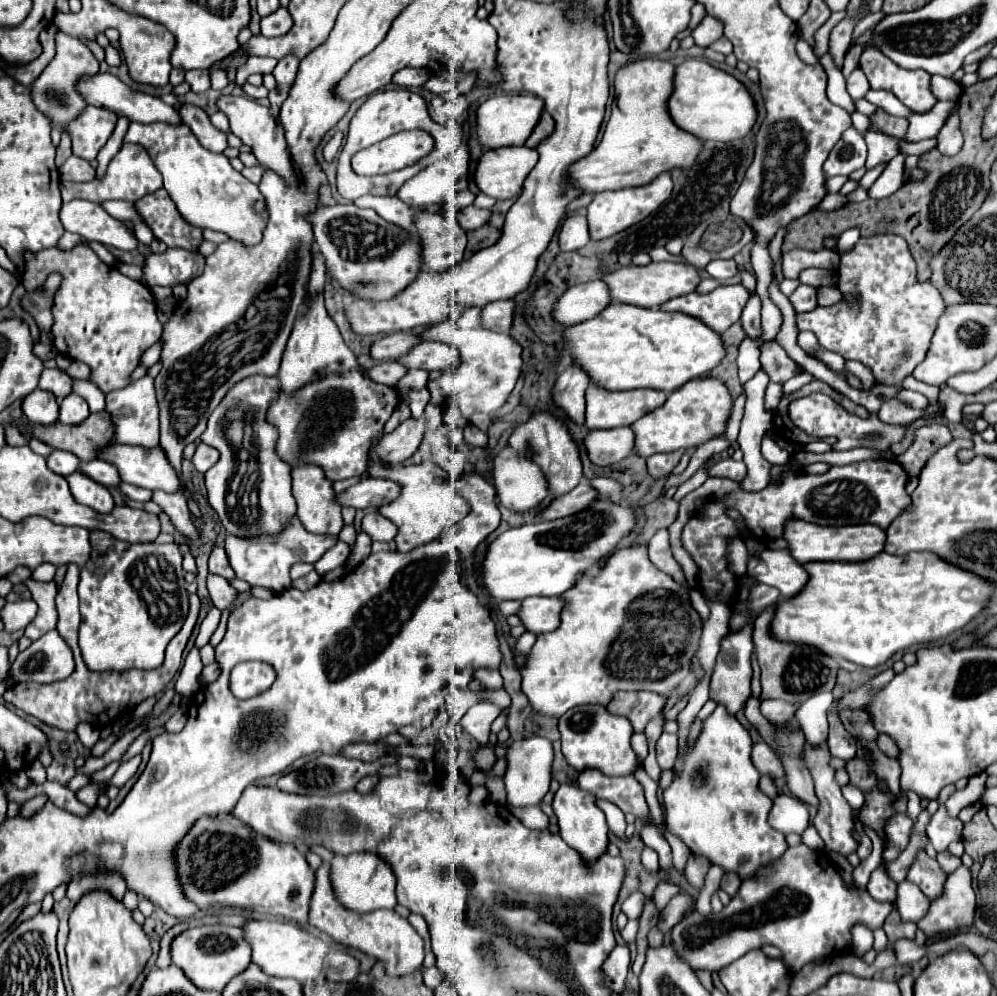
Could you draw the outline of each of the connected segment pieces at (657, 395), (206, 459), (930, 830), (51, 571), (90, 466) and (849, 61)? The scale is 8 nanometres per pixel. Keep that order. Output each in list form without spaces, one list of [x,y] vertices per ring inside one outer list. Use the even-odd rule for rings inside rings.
[[[592,384],[586,390],[586,426],[588,428],[618,428],[630,426],[650,410],[666,402],[666,392],[660,390],[622,390],[612,392]]]
[[[201,442],[197,445],[192,462],[200,472],[206,472],[218,462],[219,456],[218,450]]]
[[[940,806],[940,810],[932,816],[932,822],[926,828],[926,836],[932,842],[932,846],[936,848],[936,852],[942,852],[948,848],[948,844],[952,840],[960,840],[962,838],[962,822],[958,818],[950,818],[946,814],[946,808]]]
[[[46,564],[46,566],[38,566],[38,570],[32,572],[32,578],[36,582],[54,582],[54,576],[56,576],[56,568]]]
[[[94,460],[94,462],[88,462],[88,464],[80,466],[80,470],[82,470],[84,474],[88,474],[90,478],[94,478],[96,482],[108,486],[108,488],[120,484],[118,468],[116,468],[112,462],[106,462],[106,460]]]
[[[854,46],[848,50],[848,54],[844,58],[844,66],[842,66],[844,76],[846,76],[846,72],[852,72],[858,66],[858,56],[862,54],[862,50],[864,50],[864,46]]]

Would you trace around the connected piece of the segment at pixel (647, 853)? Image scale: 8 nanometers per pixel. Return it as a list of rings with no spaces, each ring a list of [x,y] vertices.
[[[644,848],[644,852],[642,852],[642,864],[646,866],[646,870],[658,870],[658,854],[656,854],[656,850],[652,850],[652,848]]]

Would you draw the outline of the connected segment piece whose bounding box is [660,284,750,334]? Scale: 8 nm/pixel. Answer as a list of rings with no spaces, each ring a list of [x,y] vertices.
[[[736,284],[720,286],[708,294],[690,292],[684,296],[676,296],[664,302],[660,308],[668,312],[678,310],[694,318],[702,318],[702,322],[706,322],[712,330],[718,330],[722,334],[726,332],[726,328],[740,320],[748,298],[750,298],[748,290],[742,284]]]

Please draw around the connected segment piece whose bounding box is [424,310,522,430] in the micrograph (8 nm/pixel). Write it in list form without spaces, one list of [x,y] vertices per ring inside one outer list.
[[[466,310],[462,318],[452,318],[450,322],[442,322],[442,326],[430,326],[424,330],[424,334],[426,340],[442,340],[458,348],[462,354],[462,366],[444,370],[438,380],[428,382],[432,398],[438,398],[438,392],[446,398],[454,398],[456,394],[456,402],[468,422],[486,430],[492,424],[494,410],[498,410],[506,402],[508,394],[516,386],[522,368],[522,346],[508,334],[484,328],[482,310]]]

